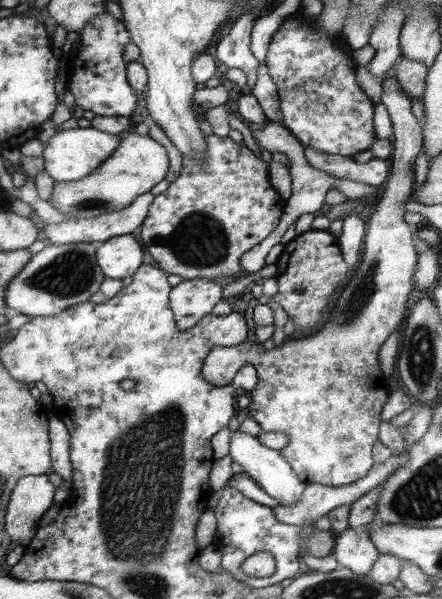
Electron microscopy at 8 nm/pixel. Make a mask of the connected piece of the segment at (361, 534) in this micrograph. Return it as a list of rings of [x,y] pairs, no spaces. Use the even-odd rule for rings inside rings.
[[[368,526],[347,527],[342,532],[336,533],[332,551],[332,557],[339,567],[349,569],[360,576],[369,573],[379,556],[368,537],[367,528]]]

